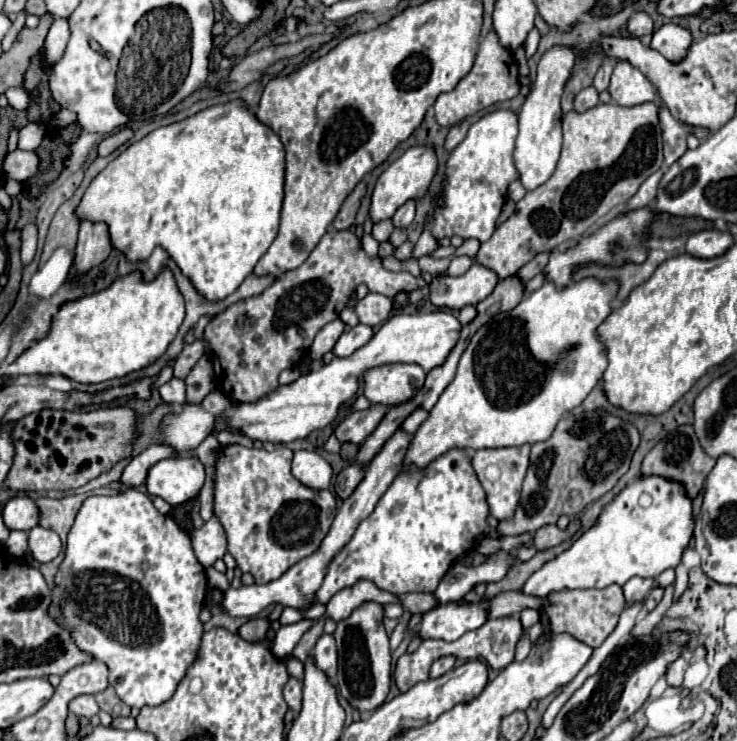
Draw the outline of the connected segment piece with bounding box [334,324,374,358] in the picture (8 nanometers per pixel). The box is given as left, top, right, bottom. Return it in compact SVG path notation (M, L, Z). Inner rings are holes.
M366 324L354 326L352 330L344 332L344 334L338 338L338 342L336 342L336 346L334 346L334 354L336 354L336 356L342 356L342 358L344 358L344 356L350 356L356 348L364 346L364 344L372 338L372 334L374 334L372 326L366 326Z

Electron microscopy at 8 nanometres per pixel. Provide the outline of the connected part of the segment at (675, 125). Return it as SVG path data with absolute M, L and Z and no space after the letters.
M660 104L660 124L664 138L664 162L672 166L686 152L686 132L678 120L674 120L664 104Z

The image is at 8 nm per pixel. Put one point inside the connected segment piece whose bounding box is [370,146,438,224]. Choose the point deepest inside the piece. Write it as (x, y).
(409, 177)

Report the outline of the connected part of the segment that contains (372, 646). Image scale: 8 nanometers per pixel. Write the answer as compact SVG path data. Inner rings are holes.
M366 602L356 608L348 620L338 622L334 632L336 646L338 646L338 692L350 702L352 708L358 712L372 712L384 704L390 692L390 646L388 636L382 626L382 606L374 602Z

